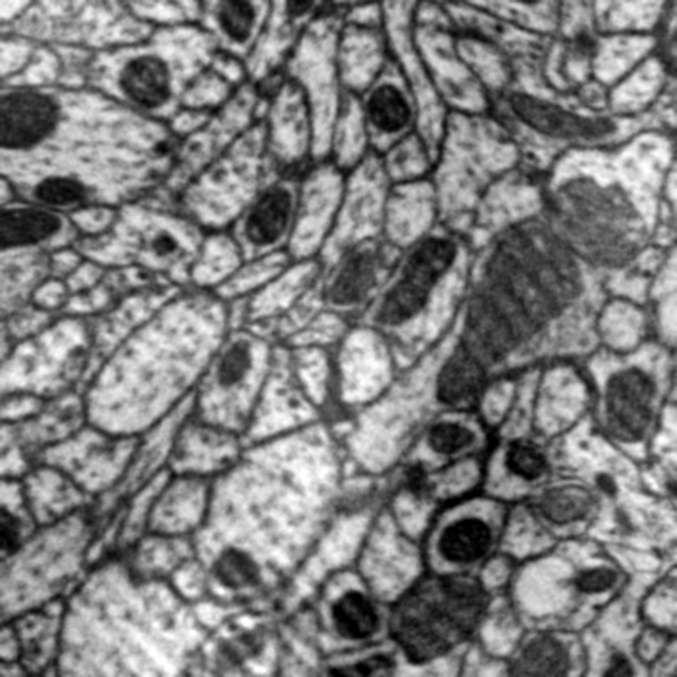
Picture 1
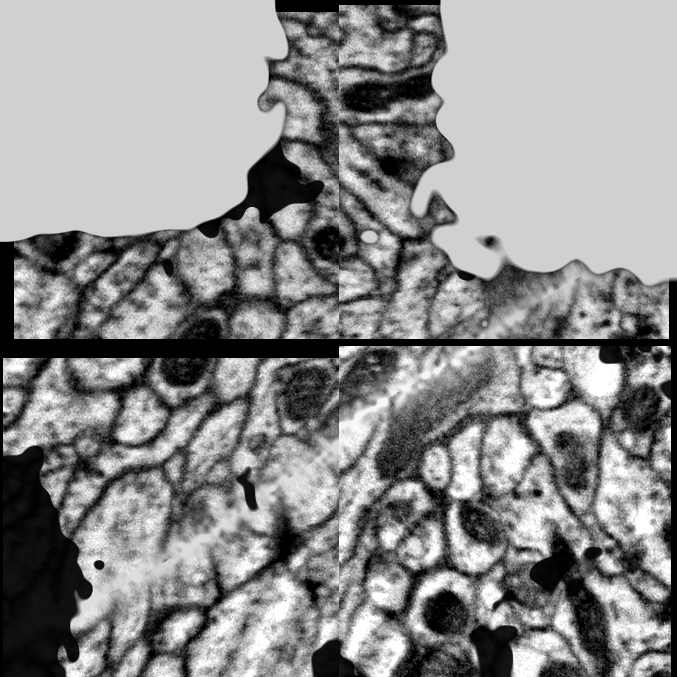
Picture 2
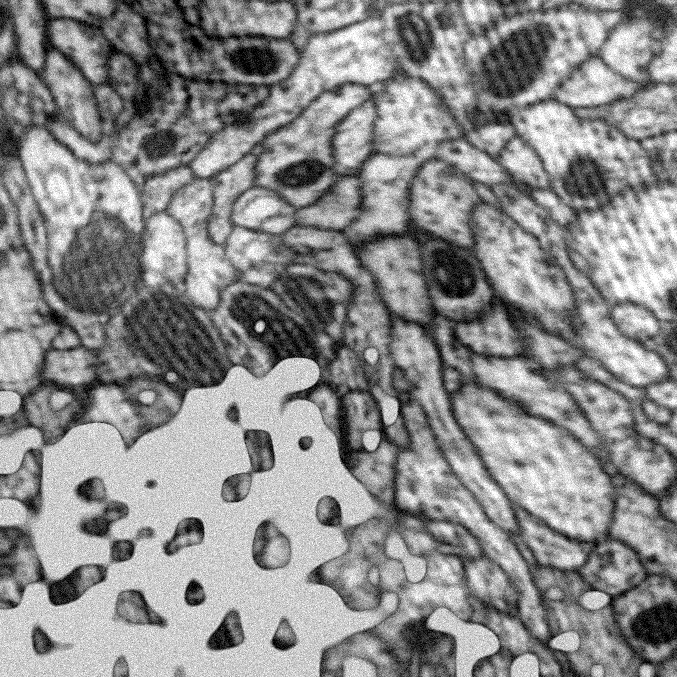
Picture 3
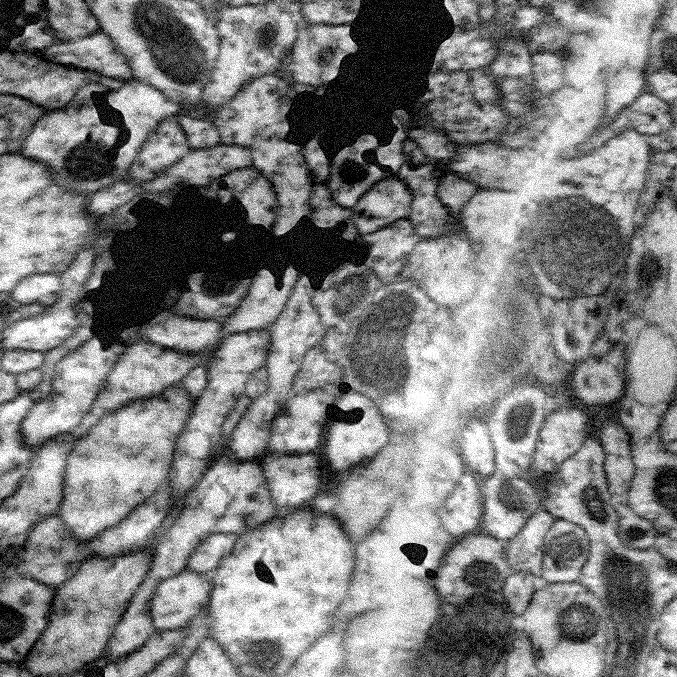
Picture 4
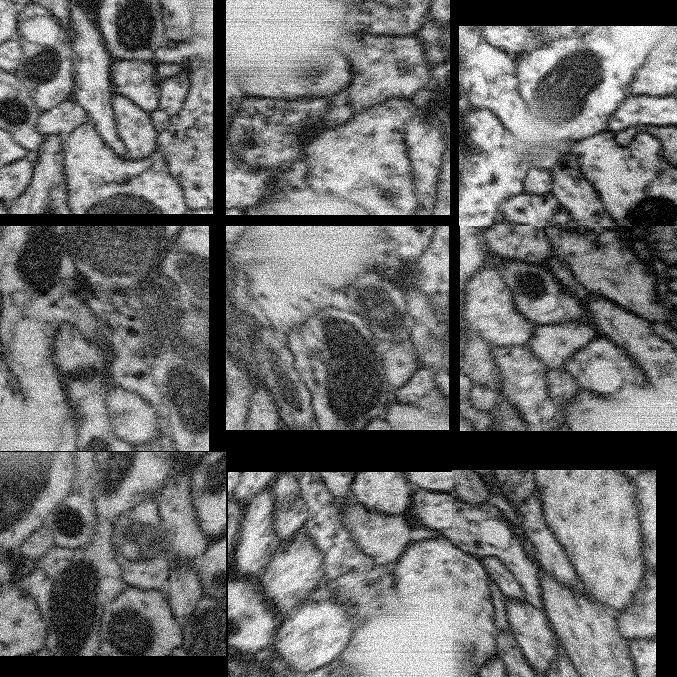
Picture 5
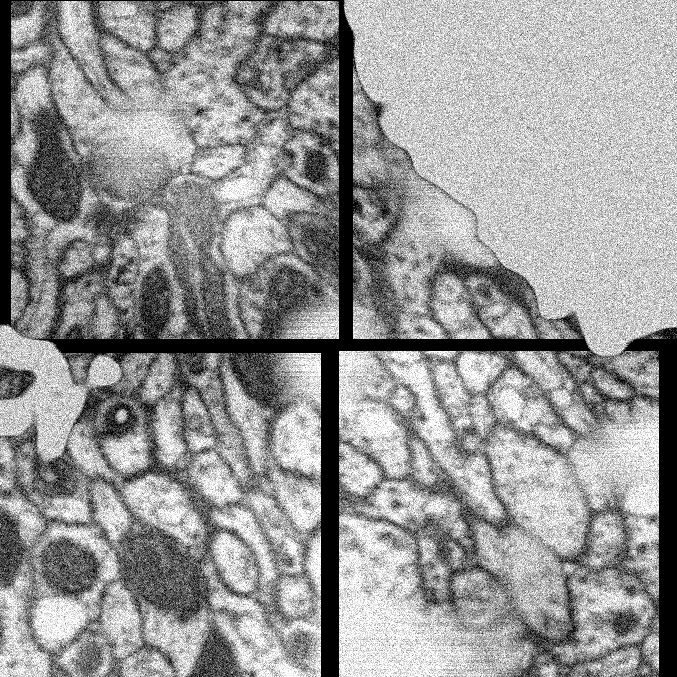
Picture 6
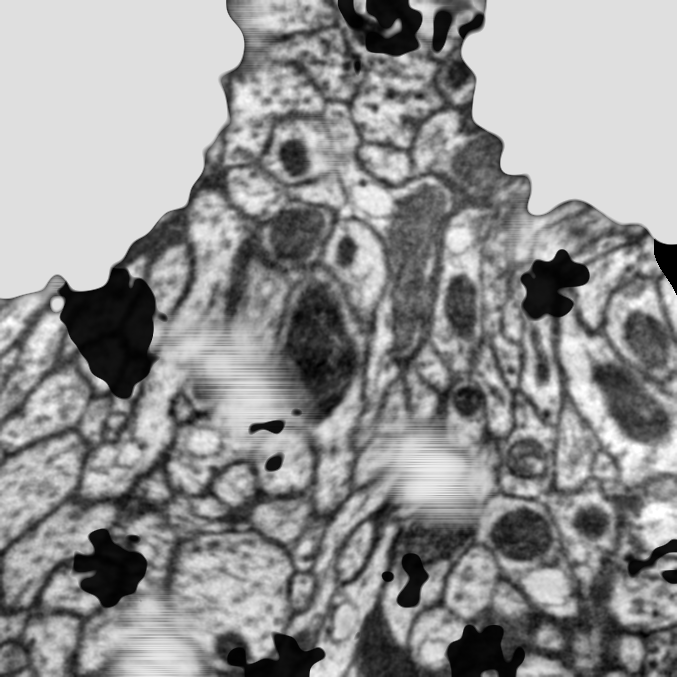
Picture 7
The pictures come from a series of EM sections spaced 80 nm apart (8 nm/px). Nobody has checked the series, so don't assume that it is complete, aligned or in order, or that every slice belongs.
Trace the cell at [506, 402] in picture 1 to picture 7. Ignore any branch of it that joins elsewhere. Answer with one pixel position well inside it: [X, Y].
[430, 368]

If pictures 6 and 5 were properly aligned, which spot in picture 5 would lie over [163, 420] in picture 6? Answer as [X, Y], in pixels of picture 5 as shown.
[259, 511]

